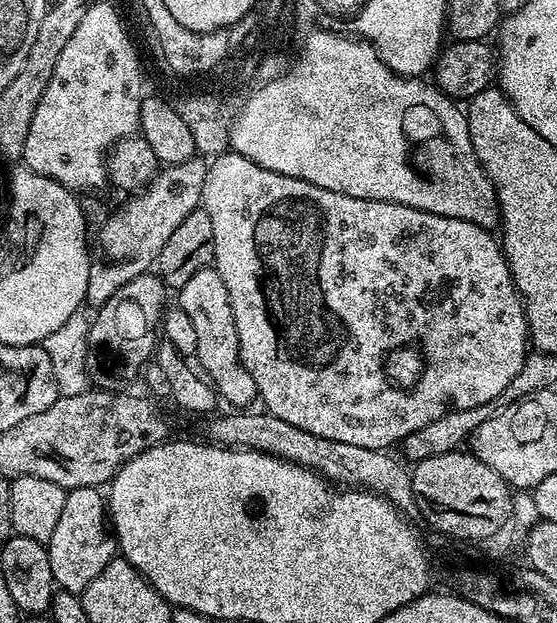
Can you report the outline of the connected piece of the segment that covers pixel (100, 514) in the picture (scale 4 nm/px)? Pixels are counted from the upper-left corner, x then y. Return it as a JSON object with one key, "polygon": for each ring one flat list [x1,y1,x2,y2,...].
{"polygon":[[70,488,63,502,63,515,48,542,54,585,62,592,85,592,95,578,118,555,119,545,107,523,107,500,97,488]]}

